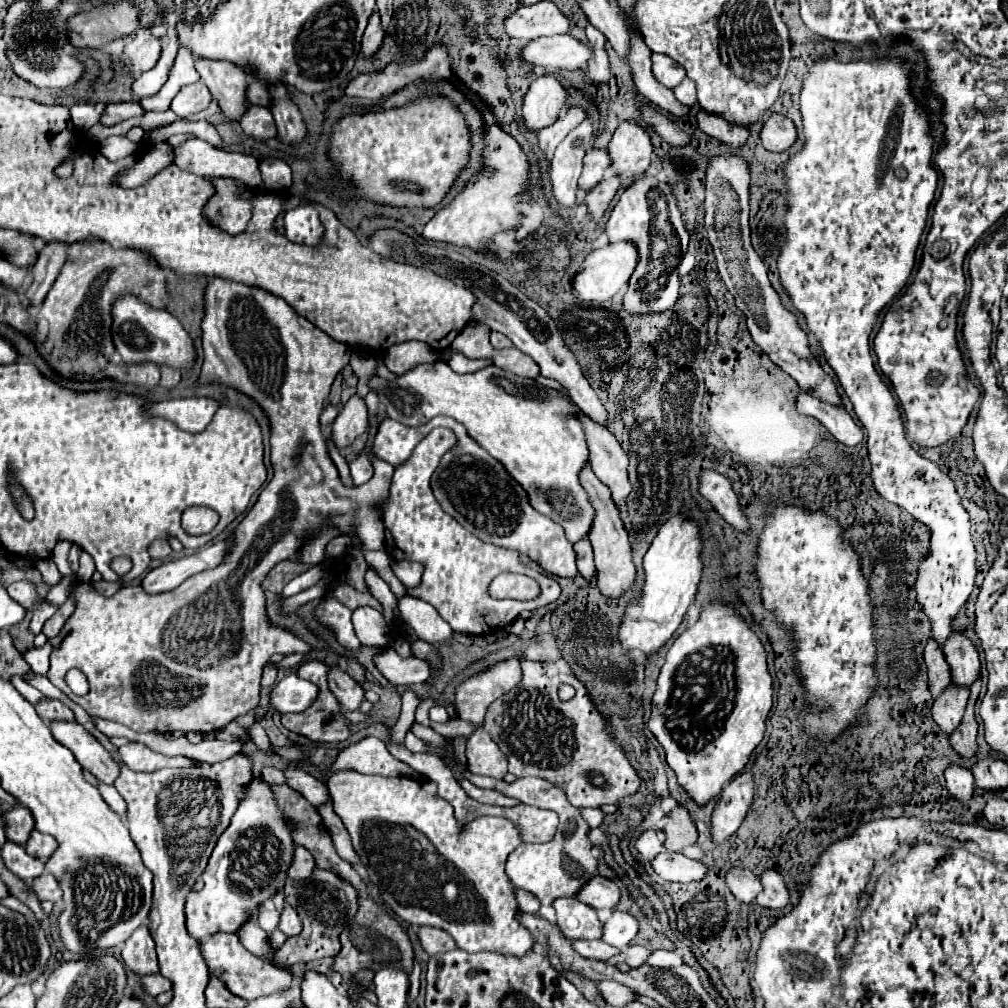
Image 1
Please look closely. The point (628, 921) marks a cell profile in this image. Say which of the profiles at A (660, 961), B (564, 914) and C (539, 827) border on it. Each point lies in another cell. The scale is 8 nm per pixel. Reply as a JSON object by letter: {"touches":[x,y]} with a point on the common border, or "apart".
{"A":"apart","B":{"touches":[600,930]},"C":"apart"}

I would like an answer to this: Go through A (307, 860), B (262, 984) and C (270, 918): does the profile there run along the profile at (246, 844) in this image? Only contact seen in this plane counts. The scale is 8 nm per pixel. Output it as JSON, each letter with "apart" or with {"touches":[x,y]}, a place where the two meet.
{"A":{"touches":[291,860]},"B":{"touches":[218,932]},"C":{"touches":[259,905]}}

